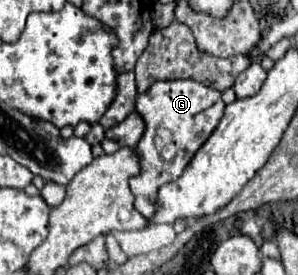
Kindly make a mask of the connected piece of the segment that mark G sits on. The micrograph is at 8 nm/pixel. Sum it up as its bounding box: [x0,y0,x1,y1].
[129,79,225,219]

